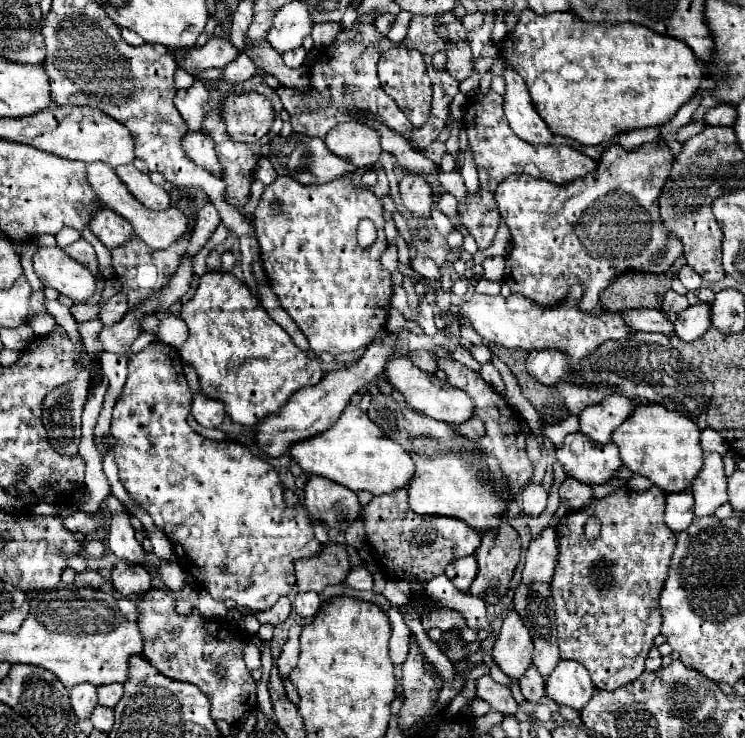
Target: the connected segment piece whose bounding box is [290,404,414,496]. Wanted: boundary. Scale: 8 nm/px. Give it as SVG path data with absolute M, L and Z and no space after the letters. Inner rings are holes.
M352 404L344 410L338 422L330 426L328 432L316 434L304 442L296 442L290 448L290 456L306 474L318 474L354 492L366 490L374 496L406 488L414 476L414 462L410 454L400 444L386 438L380 428L358 406Z

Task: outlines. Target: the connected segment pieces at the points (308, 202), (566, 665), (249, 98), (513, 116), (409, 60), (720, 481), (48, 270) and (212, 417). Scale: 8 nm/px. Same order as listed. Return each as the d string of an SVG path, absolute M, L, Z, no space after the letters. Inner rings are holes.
M278 176L274 184L266 186L260 198L254 212L254 228L270 288L280 300L280 306L306 336L310 350L316 354L354 352L368 344L376 332L384 328L390 312L392 280L390 272L380 266L380 254L388 248L384 236L384 208L370 190L356 188L350 176L310 186L304 186L290 176ZM272 204L278 204L280 210L272 210ZM362 218L370 218L378 230L378 236L370 248L360 248L356 240L356 228Z
M560 660L548 678L546 696L560 706L582 710L594 694L594 684L584 666L574 660Z
M232 94L224 100L222 118L234 142L254 144L270 132L274 108L270 98L262 94Z
M502 56L499 57L504 64L504 80L506 80L506 92L504 92L504 114L510 122L510 128L514 134L526 142L532 144L550 144L552 132L546 126L546 122L536 114L534 104L530 98L522 98L522 88L526 88L526 82L518 74L514 74L512 68Z
M394 46L382 54L378 60L378 78L384 88L384 92L394 98L394 102L400 106L400 110L408 116L408 120L414 126L422 126L430 116L430 102L432 102L432 82L426 72L424 58L418 50L408 50Z
M704 452L704 466L690 486L696 516L712 516L718 506L728 504L726 480L722 456L716 452Z
M58 246L40 248L34 254L34 270L44 286L56 288L72 302L86 302L96 294L96 278L90 270L74 262Z
M184 364L184 372L186 372L186 380L194 392L194 400L192 400L192 414L194 414L194 420L204 426L204 428L218 428L224 418L226 418L226 412L224 412L224 404L222 402L216 402L212 398L206 398L200 388L198 388L198 376L194 372L194 368L190 364Z

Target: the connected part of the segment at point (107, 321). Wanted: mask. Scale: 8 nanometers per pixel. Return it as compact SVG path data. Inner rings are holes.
M116 294L104 304L104 310L100 314L100 322L104 326L112 326L112 324L116 324L116 322L120 322L124 318L126 310L128 310L126 294Z

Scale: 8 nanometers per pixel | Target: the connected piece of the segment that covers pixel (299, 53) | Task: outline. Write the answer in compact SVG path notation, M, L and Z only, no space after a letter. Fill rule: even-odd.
M296 48L296 50L290 50L290 52L284 52L282 54L284 62L288 68L300 68L304 58L306 58L306 50L304 48Z

